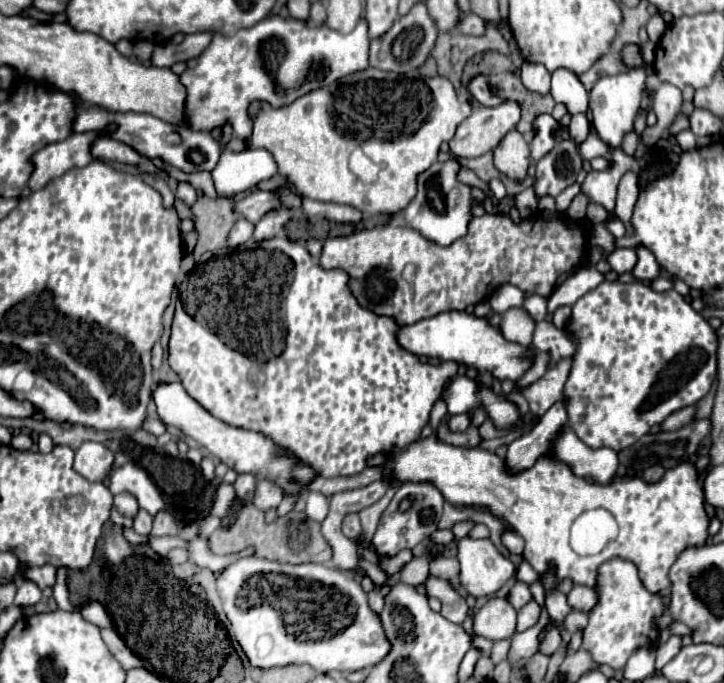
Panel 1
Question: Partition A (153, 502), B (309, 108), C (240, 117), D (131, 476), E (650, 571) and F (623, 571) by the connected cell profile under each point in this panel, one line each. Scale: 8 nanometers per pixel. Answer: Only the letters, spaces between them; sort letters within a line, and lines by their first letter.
A D
B
C
E
F

